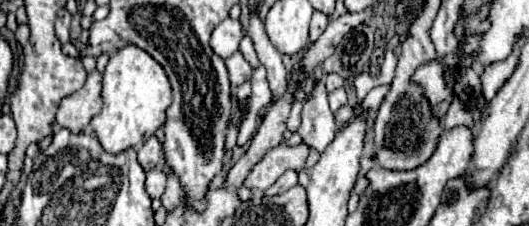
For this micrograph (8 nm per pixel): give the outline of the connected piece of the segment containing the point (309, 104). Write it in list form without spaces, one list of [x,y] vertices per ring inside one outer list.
[[[323,79],[315,85],[313,93],[303,105],[303,121],[297,133],[301,135],[303,143],[317,149],[319,153],[333,141],[337,131],[333,113],[327,105],[327,91],[323,85]]]

